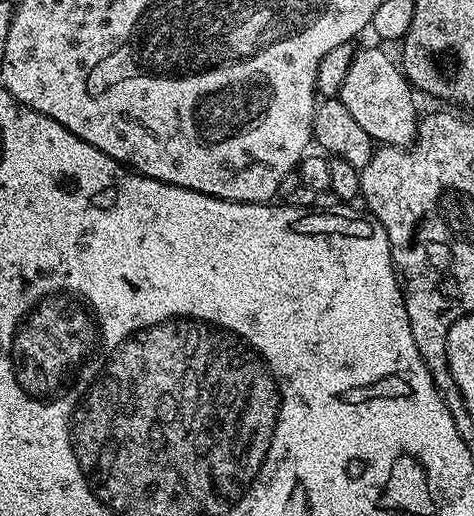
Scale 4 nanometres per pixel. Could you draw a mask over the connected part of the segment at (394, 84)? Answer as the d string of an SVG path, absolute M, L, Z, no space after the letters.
M358 49L353 55L351 69L343 80L339 95L341 102L351 112L352 118L362 126L363 132L381 146L408 148L417 141L417 102L415 91L409 84L400 65L381 50Z

